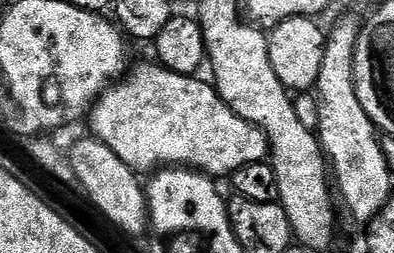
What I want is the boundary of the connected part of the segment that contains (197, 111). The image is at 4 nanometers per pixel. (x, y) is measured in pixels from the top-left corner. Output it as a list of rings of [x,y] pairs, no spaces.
[[[157,63],[138,65],[133,69],[134,66],[125,74],[124,79],[103,91],[88,114],[89,132],[112,147],[112,151],[124,159],[128,168],[146,175],[163,167],[189,167],[221,179],[229,178],[248,163],[267,160],[270,142],[266,134],[252,123],[240,119],[240,115],[236,115],[236,111],[224,103],[209,80],[198,81],[197,76],[173,73]]]

